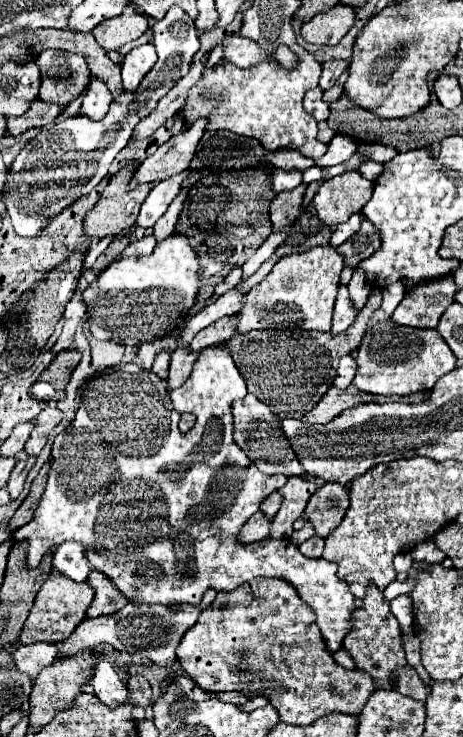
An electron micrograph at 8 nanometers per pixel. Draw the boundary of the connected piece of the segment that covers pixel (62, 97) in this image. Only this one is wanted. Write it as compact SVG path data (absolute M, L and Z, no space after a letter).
M45 50L35 64L41 68L41 96L43 102L67 106L83 94L91 82L91 70L85 56L65 50Z

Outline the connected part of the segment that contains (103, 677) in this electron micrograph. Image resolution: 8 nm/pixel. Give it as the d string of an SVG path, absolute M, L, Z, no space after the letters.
M97 656L97 668L91 678L91 686L95 688L95 696L109 708L117 708L129 700L127 684L113 670L111 662L105 656Z

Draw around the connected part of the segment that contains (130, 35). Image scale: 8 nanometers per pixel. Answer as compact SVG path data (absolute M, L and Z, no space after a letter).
M127 8L121 16L101 22L93 28L93 36L103 50L119 50L123 44L137 40L149 28L149 18L135 8Z

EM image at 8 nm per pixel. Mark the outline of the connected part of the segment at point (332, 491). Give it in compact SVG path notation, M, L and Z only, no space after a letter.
M327 482L311 496L305 513L307 520L321 520L319 538L327 538L345 518L349 510L349 488L337 482Z

